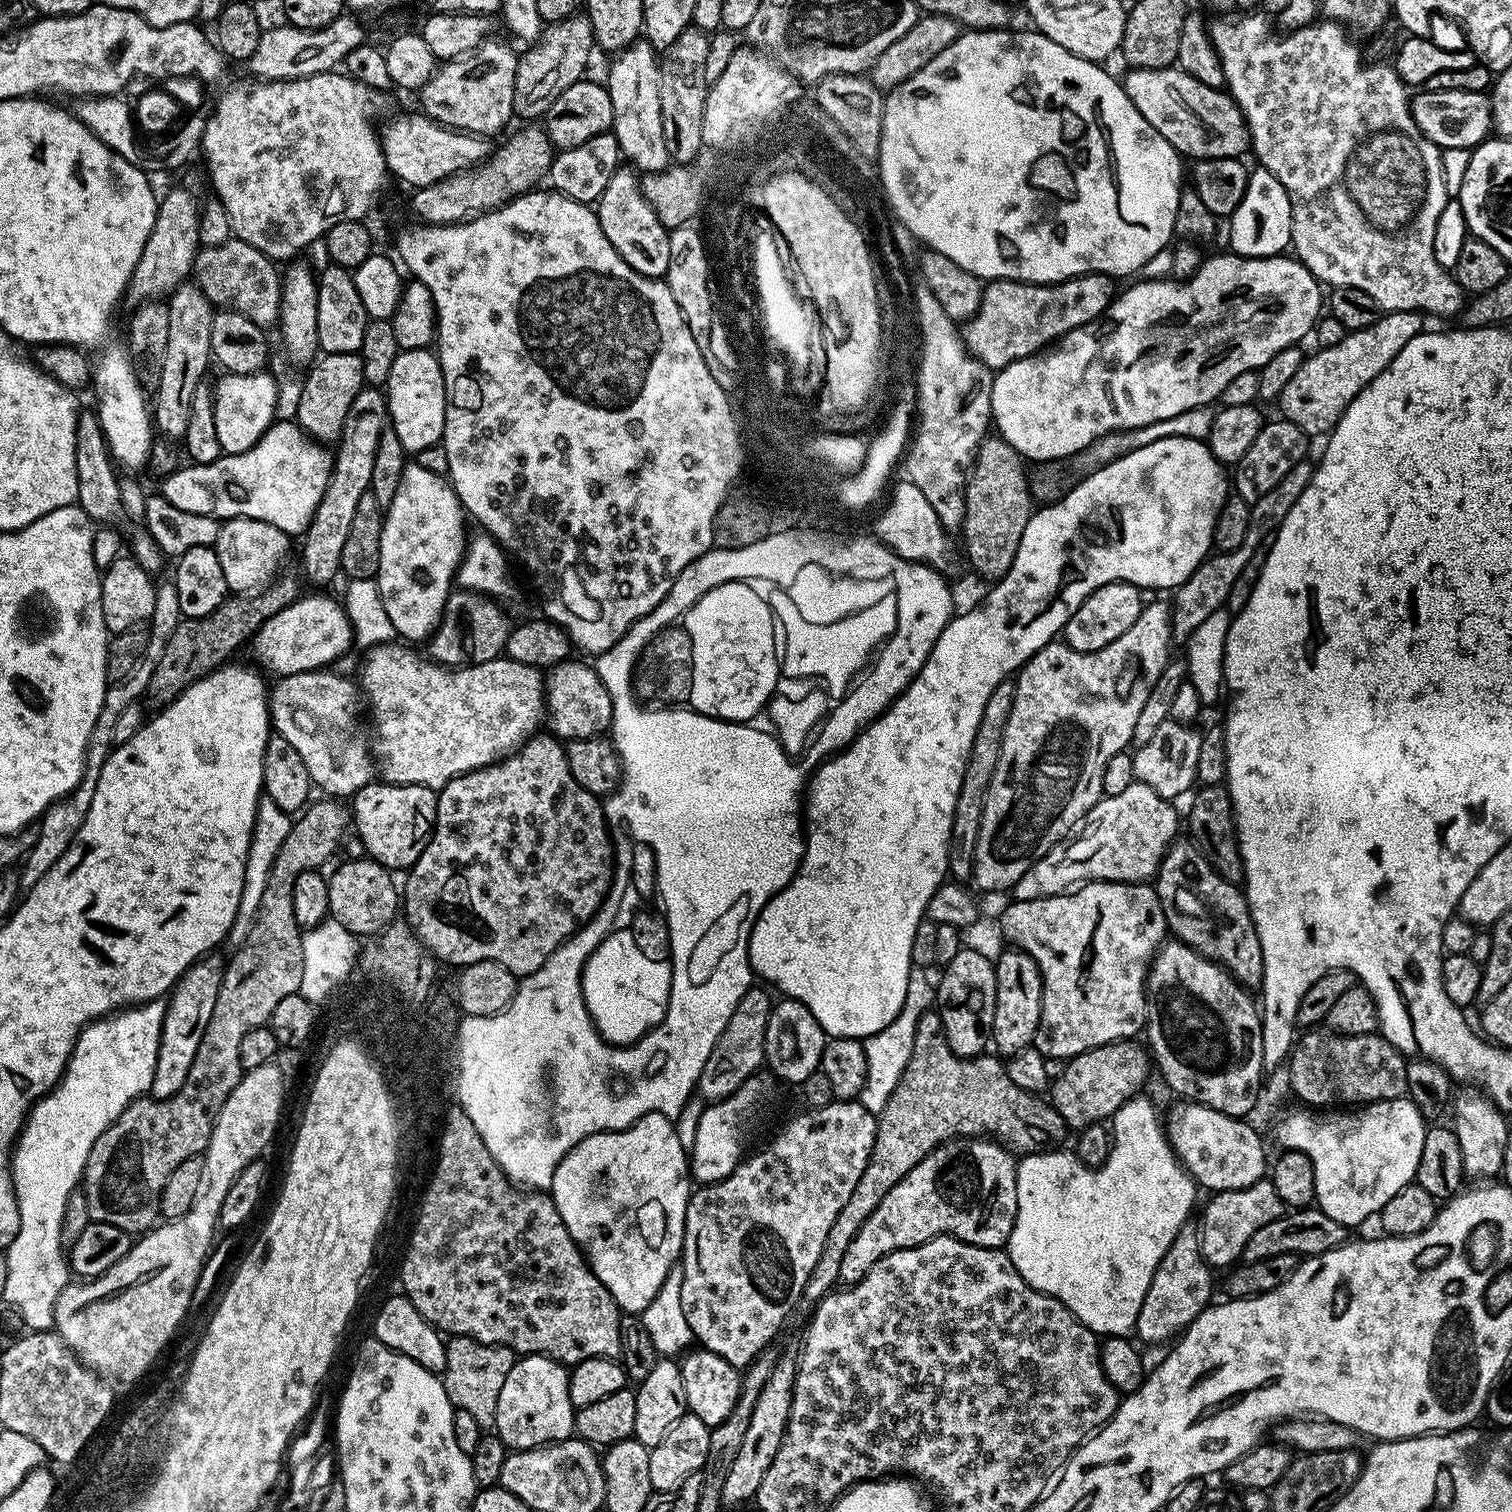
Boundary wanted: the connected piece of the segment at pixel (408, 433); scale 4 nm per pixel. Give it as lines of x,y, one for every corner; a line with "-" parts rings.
428,348
400,350
394,358
386,385
386,416
404,451
415,454
444,439
446,386
439,355

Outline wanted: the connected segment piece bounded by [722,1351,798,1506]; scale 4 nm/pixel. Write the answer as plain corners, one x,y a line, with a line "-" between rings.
795,1351
779,1357
774,1366
774,1374
766,1380
762,1394
758,1394
758,1402
754,1402
754,1414
750,1414
750,1427
746,1430
746,1439
734,1458
734,1466
730,1466
730,1475
722,1486
722,1502
725,1506
744,1504
753,1499
762,1486
762,1478
766,1478
766,1470
770,1470
770,1462
778,1458
778,1450
784,1441
788,1429
788,1419
792,1409
792,1391
796,1382
798,1356

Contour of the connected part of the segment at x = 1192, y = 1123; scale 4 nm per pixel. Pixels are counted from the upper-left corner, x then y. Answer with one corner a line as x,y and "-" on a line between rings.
1176,1102
1169,1110
1166,1115
1168,1141
1176,1157
1201,1189
1212,1188
1213,1193
1233,1192
1265,1179
1264,1144
1246,1121
1191,1102

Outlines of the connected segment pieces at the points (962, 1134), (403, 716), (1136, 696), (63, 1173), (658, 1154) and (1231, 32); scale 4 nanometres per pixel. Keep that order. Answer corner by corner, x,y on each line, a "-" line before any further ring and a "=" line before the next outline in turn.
929,1010
918,1018
916,1029
914,1030
914,1050
910,1054
910,1062
906,1062
906,1070
894,1086
894,1094
890,1094
890,1102
878,1114
876,1121
876,1137
870,1158
866,1162
866,1170
862,1170
862,1178
858,1178
858,1186
854,1194
850,1194
850,1202
842,1206
838,1218
834,1218
834,1226
830,1226
830,1234
826,1238
826,1246
818,1258
818,1266
810,1274
810,1278
804,1287
802,1297
803,1303
815,1306
837,1287
842,1270
842,1254
846,1254
846,1246
858,1234
862,1222
874,1214
878,1202
890,1194
890,1190
930,1150
934,1150
939,1144
946,1140
957,1138
984,1138
991,1137
997,1144
1003,1144
1009,1152
1019,1154
1021,1157
1030,1156
1033,1152
1050,1152
1061,1147
1060,1144
1070,1135
1068,1124
1058,1114
1058,1110
1052,1108
1051,1103
1043,1095
1022,1090
1022,1086
1017,1086
1011,1079
1005,1061
999,1055
981,1054
979,1056
956,1056
954,1050
944,1037
944,1028
940,1025
939,1011
=
393,642
390,644
380,644
367,653
364,665
360,668
360,678
358,677
359,691
366,701
368,712
372,715
372,724
376,727
376,737
373,735
370,740
371,754
374,757
375,767
378,769
378,776
386,784
417,784
426,786
433,790
439,790
446,786
455,776
461,776
467,772
473,772
479,768
484,768
493,761
503,760
505,756
512,755
516,749
522,747
525,740
537,735
539,726
546,716
544,706
544,676
541,669
534,666
526,666
517,660
507,658
497,658
490,662
481,664
471,664
469,668
445,668
444,665
436,663
431,658
419,656
416,652
411,652
403,643
=
1156,600
1153,604
1145,603
1141,607
1138,618
1122,638
1114,638
1110,646
1102,646
1102,650
1097,652
1076,652
1069,644
1063,642
1053,642
1038,650
1027,660
1015,677
1016,693
1014,694
1014,710
1010,710
1010,722
1006,722
1006,734
1002,738
1002,754
998,758
998,770
994,770
994,778
988,787
986,802
984,803
984,817
982,818
982,829
984,837
982,840
982,854
977,855
972,871
972,880
984,892
1004,892
1015,889
1018,878
1038,862
1052,847
1061,843
1065,839
1064,835
1075,826
1079,820
1083,821
1088,812
1104,796
1102,790
1102,774
1106,770
1106,762
1114,754
1125,751
1132,744
1132,735
1134,734
1134,722
1138,722
1138,713
1142,706
1146,706
1146,698
1158,682
1162,670
1170,663
1170,657
1173,655
1172,647
1174,641
1172,638
1172,609
1169,601
=
163,999
149,1000
146,1004
129,1006
87,1024
80,1031
59,1084
32,1105
32,1111
20,1129
12,1149
12,1185
20,1211
20,1229
6,1250
8,1270
2,1298
9,1307
19,1312
25,1329
47,1332
54,1325
54,1306
58,1302
58,1294
62,1294
62,1290
70,1283
70,1264
60,1243
66,1198
83,1181
84,1167
94,1142
98,1142
100,1135
120,1117
128,1104
141,1099
151,1089
154,1066
158,1062
165,1007
=
651,1112
636,1120
631,1128
621,1128
619,1132
599,1132
593,1136
587,1136
582,1142
578,1142
558,1162
558,1166
552,1175
552,1186
550,1195
558,1206
558,1214
562,1214
562,1222
566,1230
570,1230
570,1238
584,1253
584,1258
592,1268
592,1273
610,1290
614,1302
619,1306
621,1313
641,1314
653,1302
659,1288
666,1281
667,1275
672,1268
677,1267
684,1251
684,1223
686,1222
686,1210
688,1209
688,1198
694,1191
693,1181
690,1179
690,1156
686,1151
686,1144
680,1141
680,1136
676,1133
676,1128
671,1119
663,1116
661,1112
=
1256,11
1224,14
1216,18
1216,21
1211,21
1212,49
1218,54
1224,71
1226,91
1244,115
1250,137
1250,152
1251,155
1256,155
1255,163
1261,168
1270,170
1270,174
1274,174
1274,178
1282,182
1290,198
1292,215
1290,248
1295,259
1305,264
1316,275
1317,280
1325,285
1332,288
1366,290
1366,294
1370,294
1370,298
1374,298
1376,305
1384,312
1419,312
1429,317
1430,315
1455,317
1466,303
1466,293
1457,284
1455,275
1449,269
1443,268
1438,258
1434,258
1434,226
1438,222
1438,214
1442,214
1450,199
1444,181
1442,150
1425,138
1422,130
1418,130
1412,117
1409,89
1396,73
1395,67
1391,63
1364,64
1363,58
1360,57
1359,46
1354,41
1348,40
1349,29
1335,20
1324,18
1319,22
1307,24
1305,28
1275,36
1271,26
1268,25
1267,18

